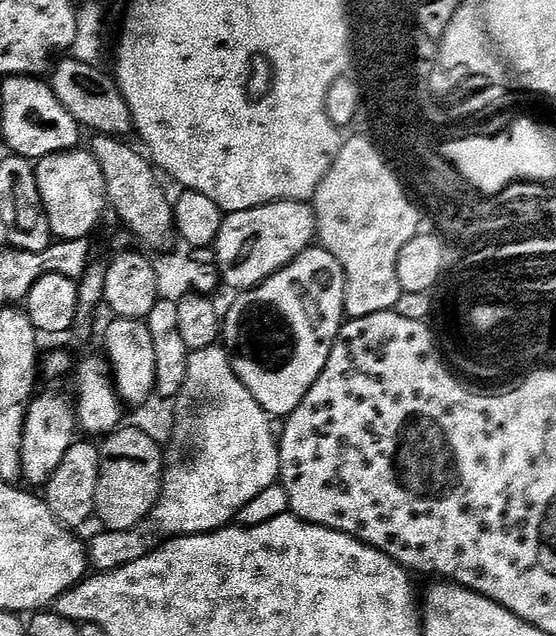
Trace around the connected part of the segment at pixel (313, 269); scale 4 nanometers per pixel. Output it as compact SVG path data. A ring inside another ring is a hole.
M310 246L305 252L299 252L284 268L268 276L254 288L249 288L232 305L222 320L222 344L230 353L232 368L237 378L254 394L258 406L268 413L269 417L287 418L292 415L306 398L310 386L318 382L322 370L326 366L326 358L330 358L330 350L345 324L344 295L346 294L346 278L338 258L330 254L322 246ZM248 308L252 312L261 312L268 316L264 324L248 324Z

